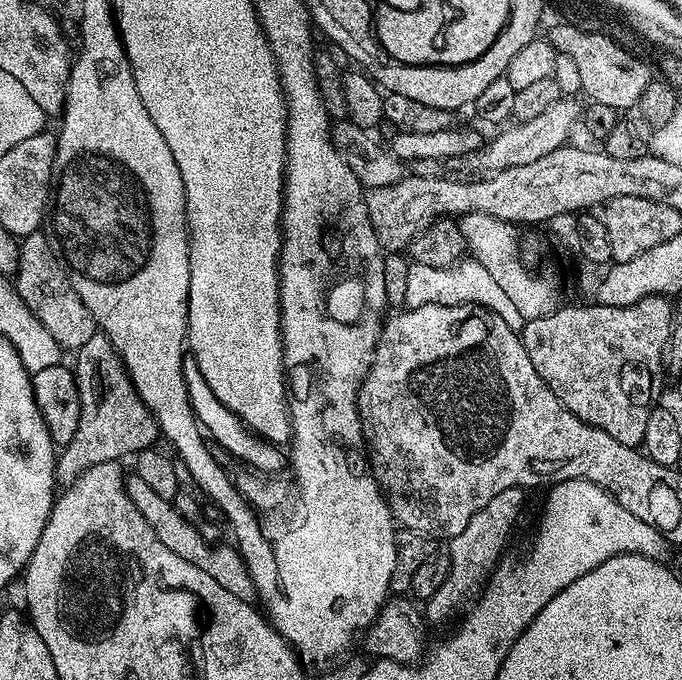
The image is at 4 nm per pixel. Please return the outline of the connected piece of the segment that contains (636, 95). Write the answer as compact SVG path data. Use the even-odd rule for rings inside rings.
M555 26L547 30L546 39L556 47L557 53L565 55L575 63L579 71L583 95L588 95L589 101L610 106L617 110L623 108L635 109L640 103L642 90L646 90L650 73L642 61L631 51L622 53L612 47L599 34L588 34L573 26Z

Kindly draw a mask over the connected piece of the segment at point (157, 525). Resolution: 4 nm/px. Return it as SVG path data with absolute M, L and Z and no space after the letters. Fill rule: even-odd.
M129 475L126 487L130 502L134 502L138 514L142 514L142 518L146 518L150 530L154 530L154 534L158 536L158 542L162 542L162 546L166 546L173 554L178 554L178 558L186 558L186 562L198 566L198 570L206 570L206 574L210 574L210 578L214 578L214 582L218 582L218 586L222 586L222 590L230 590L234 599L241 602L252 602L257 599L252 575L248 573L248 567L243 556L240 555L239 547L231 548L228 544L222 544L223 542L208 541L195 524L191 524L179 514L173 501L163 500L158 494L154 494L154 490L150 490L150 486L146 486L146 482L142 482L140 476Z

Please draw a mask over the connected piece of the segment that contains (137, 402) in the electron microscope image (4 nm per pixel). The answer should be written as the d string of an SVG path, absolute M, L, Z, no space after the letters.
M92 336L90 342L75 349L74 356L80 417L74 438L63 445L56 458L56 483L60 486L73 484L90 466L120 462L123 456L135 457L137 452L145 452L157 443L155 440L161 439L156 419L132 387L132 379L107 336Z

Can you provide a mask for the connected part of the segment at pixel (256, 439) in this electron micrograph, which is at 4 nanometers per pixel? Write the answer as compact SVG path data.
M189 352L185 353L183 358L182 374L183 381L187 384L187 396L190 398L192 412L205 433L210 438L212 436L214 440L212 442L215 445L236 452L235 458L239 463L252 462L256 470L268 473L271 476L277 474L283 467L284 469L287 467L287 455L280 453L283 451L278 450L277 445L270 443L268 440L263 440L256 433L249 431L232 411L227 410L226 406L223 406L222 402L214 397L214 392L202 377L202 370L198 367L197 359Z

